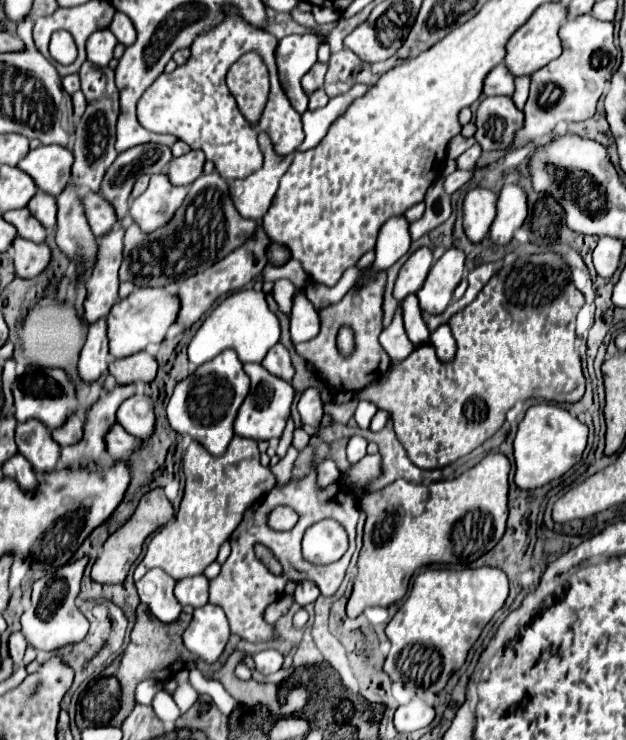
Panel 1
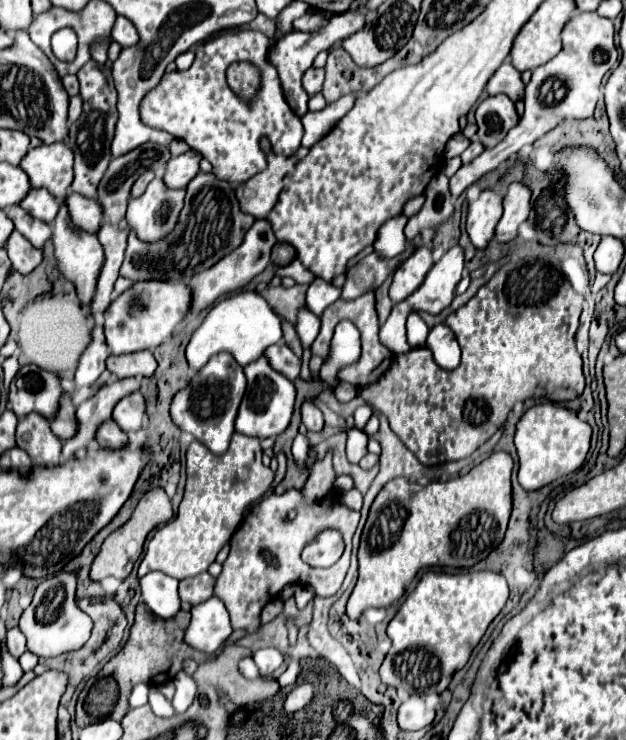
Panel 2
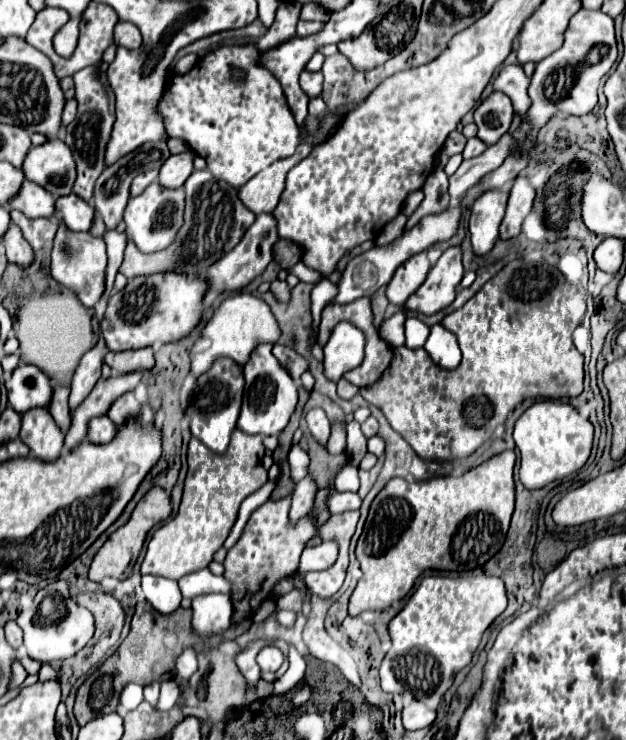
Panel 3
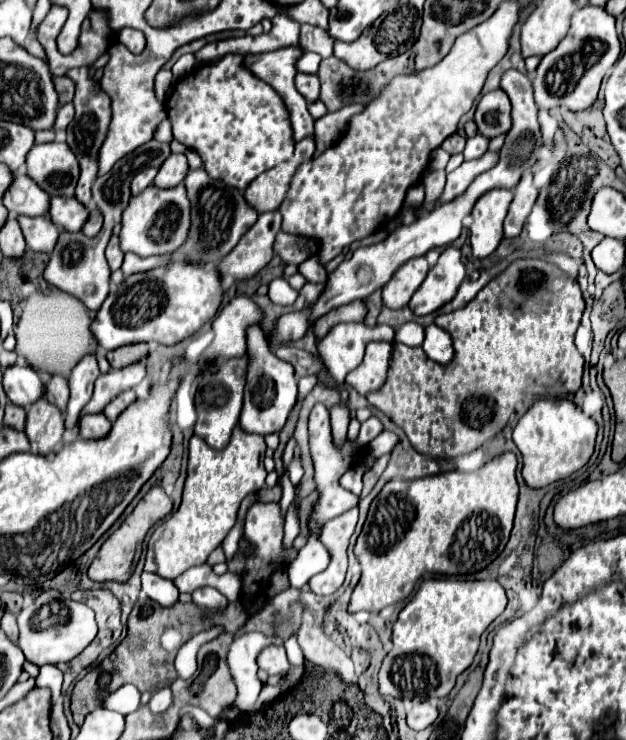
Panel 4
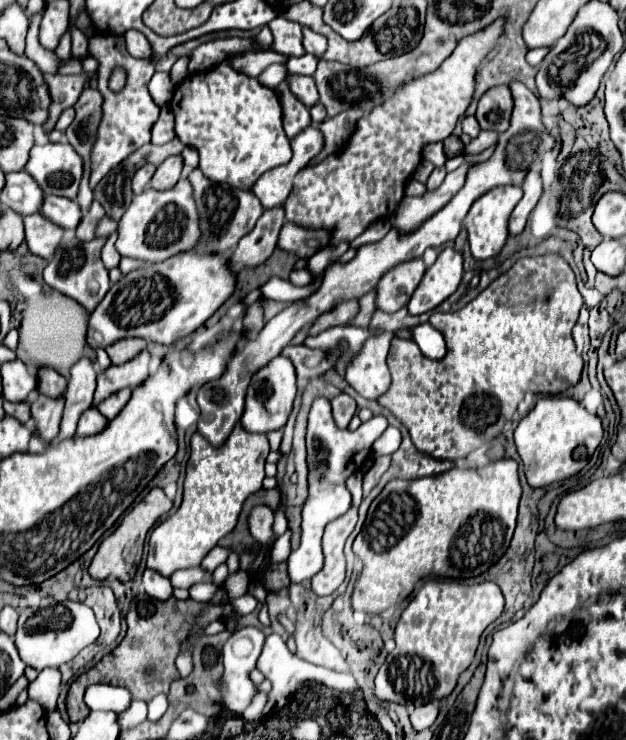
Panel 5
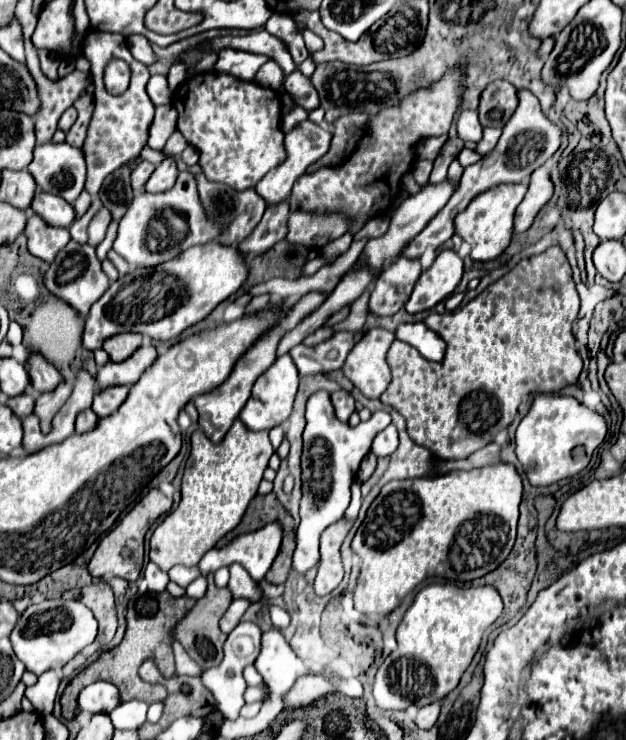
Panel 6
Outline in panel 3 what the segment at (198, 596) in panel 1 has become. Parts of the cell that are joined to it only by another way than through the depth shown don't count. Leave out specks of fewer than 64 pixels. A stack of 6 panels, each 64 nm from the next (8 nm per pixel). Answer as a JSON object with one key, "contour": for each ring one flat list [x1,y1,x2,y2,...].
{"contour":[[208,568,190,572,188,576,182,576,178,580,180,592,184,598,196,598,200,594,208,594,208,592,222,592,222,594,230,594,231,583,223,576,212,574]]}

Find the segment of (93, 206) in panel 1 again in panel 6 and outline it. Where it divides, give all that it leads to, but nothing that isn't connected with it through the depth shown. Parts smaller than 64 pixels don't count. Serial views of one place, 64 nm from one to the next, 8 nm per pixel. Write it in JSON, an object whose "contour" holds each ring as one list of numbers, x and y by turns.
{"contour":[[36,190,36,196,32,200,32,212,36,212,38,216,44,216,44,220,48,220,48,224,56,224,56,226,70,226,74,220,74,208,60,200,60,196,52,196,48,192,40,192]]}

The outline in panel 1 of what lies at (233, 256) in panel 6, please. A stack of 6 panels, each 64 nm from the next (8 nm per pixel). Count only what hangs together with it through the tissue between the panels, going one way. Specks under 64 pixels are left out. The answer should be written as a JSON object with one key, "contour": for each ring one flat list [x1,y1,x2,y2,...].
{"contour":[[150,286,136,288,130,296,118,300,106,318,110,354,114,358,126,358,136,352,142,352,148,344,160,344,168,328,176,322,178,312,180,312,180,298,176,294,168,294,164,288,150,288]]}

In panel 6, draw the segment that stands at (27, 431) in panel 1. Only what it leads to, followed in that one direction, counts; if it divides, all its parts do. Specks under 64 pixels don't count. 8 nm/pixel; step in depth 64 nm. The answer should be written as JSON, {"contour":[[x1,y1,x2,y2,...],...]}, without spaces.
{"contour":[[62,380,62,384,58,384,54,392,46,392,46,394,38,396,34,412,40,418,40,426,44,432,50,430,50,420,64,406,64,402,68,400,70,394,72,394,72,384,68,380]]}

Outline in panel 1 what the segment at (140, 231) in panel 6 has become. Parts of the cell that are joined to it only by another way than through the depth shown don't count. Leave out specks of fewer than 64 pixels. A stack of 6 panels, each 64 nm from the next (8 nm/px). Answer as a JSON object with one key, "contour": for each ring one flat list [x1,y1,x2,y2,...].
{"contour":[[154,174,148,190,132,202,130,216,142,232,156,232,156,228,164,228,172,220,186,194,188,188,176,188,164,174]]}

